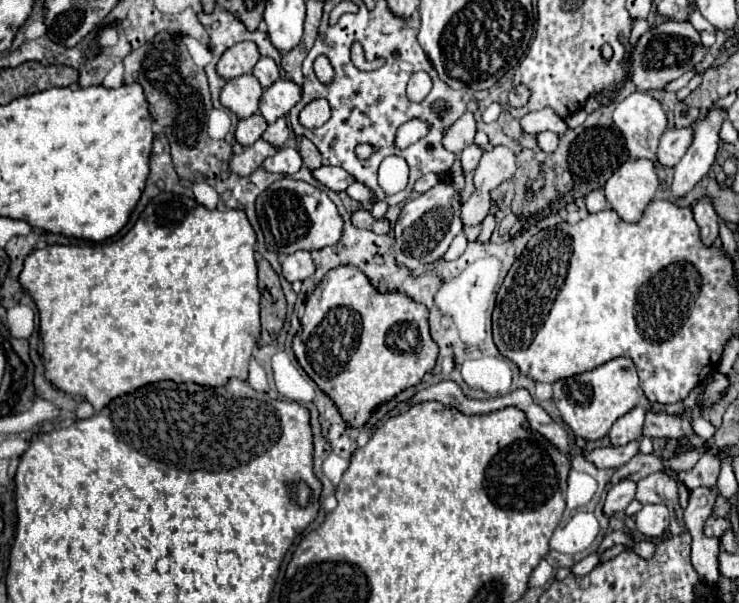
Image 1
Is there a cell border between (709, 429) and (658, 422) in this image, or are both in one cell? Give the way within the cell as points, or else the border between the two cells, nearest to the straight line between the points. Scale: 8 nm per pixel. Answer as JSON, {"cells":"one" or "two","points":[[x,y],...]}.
{"cells":"two","points":[[689,418],[693,430],[695,431],[695,434],[697,434],[697,436],[700,436],[701,438],[704,438],[705,440],[708,440]]}

